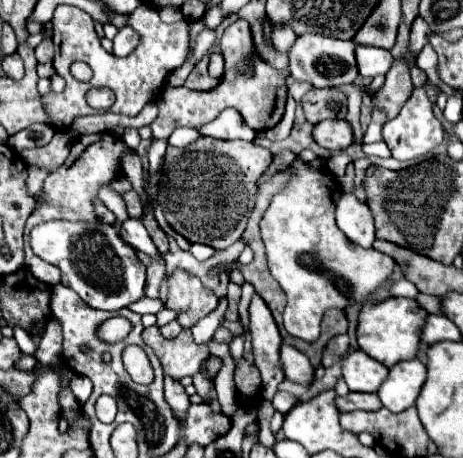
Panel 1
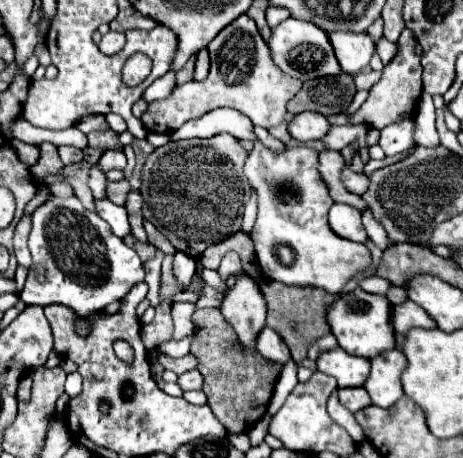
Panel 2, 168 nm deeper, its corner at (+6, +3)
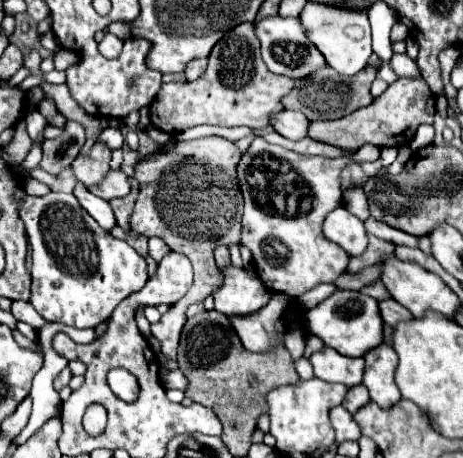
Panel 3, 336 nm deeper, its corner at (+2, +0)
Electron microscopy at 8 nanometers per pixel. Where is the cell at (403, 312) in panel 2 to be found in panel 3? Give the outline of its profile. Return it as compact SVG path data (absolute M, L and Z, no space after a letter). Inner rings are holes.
M386 299L380 303L380 313L384 323L388 323L390 327L396 327L400 321L414 321L414 315L402 307L400 303L396 303L394 299Z

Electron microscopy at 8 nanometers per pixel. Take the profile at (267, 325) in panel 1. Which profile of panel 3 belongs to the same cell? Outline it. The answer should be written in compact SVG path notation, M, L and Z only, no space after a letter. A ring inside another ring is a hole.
M228 267L222 271L224 285L214 293L216 311L226 317L232 315L252 315L268 305L272 293L264 287L262 279L254 271Z

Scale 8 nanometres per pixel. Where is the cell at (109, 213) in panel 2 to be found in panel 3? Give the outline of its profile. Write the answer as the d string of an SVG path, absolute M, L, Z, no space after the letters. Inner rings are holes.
M78 181L76 187L74 187L74 195L76 195L76 199L80 201L80 205L82 205L106 231L110 231L112 227L116 227L116 215L114 215L114 211L112 211L112 207L110 207L108 201L98 199L98 197L96 197L94 193L90 193L80 181Z

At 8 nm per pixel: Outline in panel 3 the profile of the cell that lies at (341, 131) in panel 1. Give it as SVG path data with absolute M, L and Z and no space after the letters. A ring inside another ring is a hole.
M280 111L272 115L272 127L286 139L300 141L308 137L310 121L306 119L306 115L302 115L302 111Z

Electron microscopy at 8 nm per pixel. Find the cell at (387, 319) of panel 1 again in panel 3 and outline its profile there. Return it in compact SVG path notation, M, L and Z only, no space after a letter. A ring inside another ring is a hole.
M338 289L320 305L310 309L310 315L306 315L306 323L310 323L312 335L320 337L328 347L340 351L346 357L364 357L368 351L382 345L384 341L384 321L380 315L378 301L360 291Z

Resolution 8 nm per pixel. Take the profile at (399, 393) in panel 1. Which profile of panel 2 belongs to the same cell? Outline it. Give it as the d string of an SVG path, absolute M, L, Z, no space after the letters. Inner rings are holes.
M386 350L370 360L372 370L364 388L368 390L372 404L380 408L390 408L404 392L400 374L406 368L406 356L400 350Z

